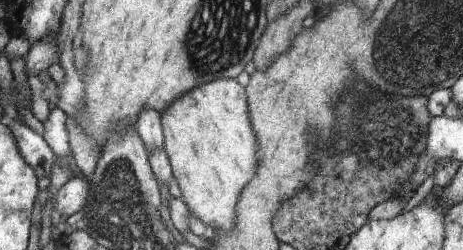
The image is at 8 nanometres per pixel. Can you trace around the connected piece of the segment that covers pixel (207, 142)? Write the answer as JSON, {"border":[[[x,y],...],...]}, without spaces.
{"border":[[[215,80],[189,90],[162,113],[165,148],[182,199],[212,231],[235,228],[239,196],[257,173],[259,140],[247,102],[245,87],[237,80]]]}

